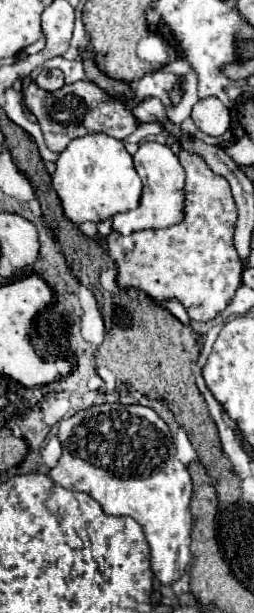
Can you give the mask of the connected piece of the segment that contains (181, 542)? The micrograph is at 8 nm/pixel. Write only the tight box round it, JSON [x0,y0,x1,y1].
[48,403,192,585]

